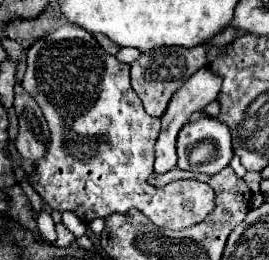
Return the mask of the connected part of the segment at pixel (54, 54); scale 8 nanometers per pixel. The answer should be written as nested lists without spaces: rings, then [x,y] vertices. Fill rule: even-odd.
[[[65,24],[39,38],[27,52],[27,72],[21,84],[39,104],[51,132],[51,144],[45,158],[39,160],[35,180],[31,184],[53,210],[71,210],[81,222],[89,224],[93,218],[107,218],[109,214],[123,214],[137,208],[147,214],[155,226],[165,230],[191,228],[193,224],[203,222],[213,210],[215,192],[205,182],[178,180],[165,188],[157,188],[147,182],[153,174],[153,146],[161,130],[161,120],[143,112],[141,100],[129,84],[129,64],[123,64],[115,56],[107,54],[91,32],[75,24]]]

